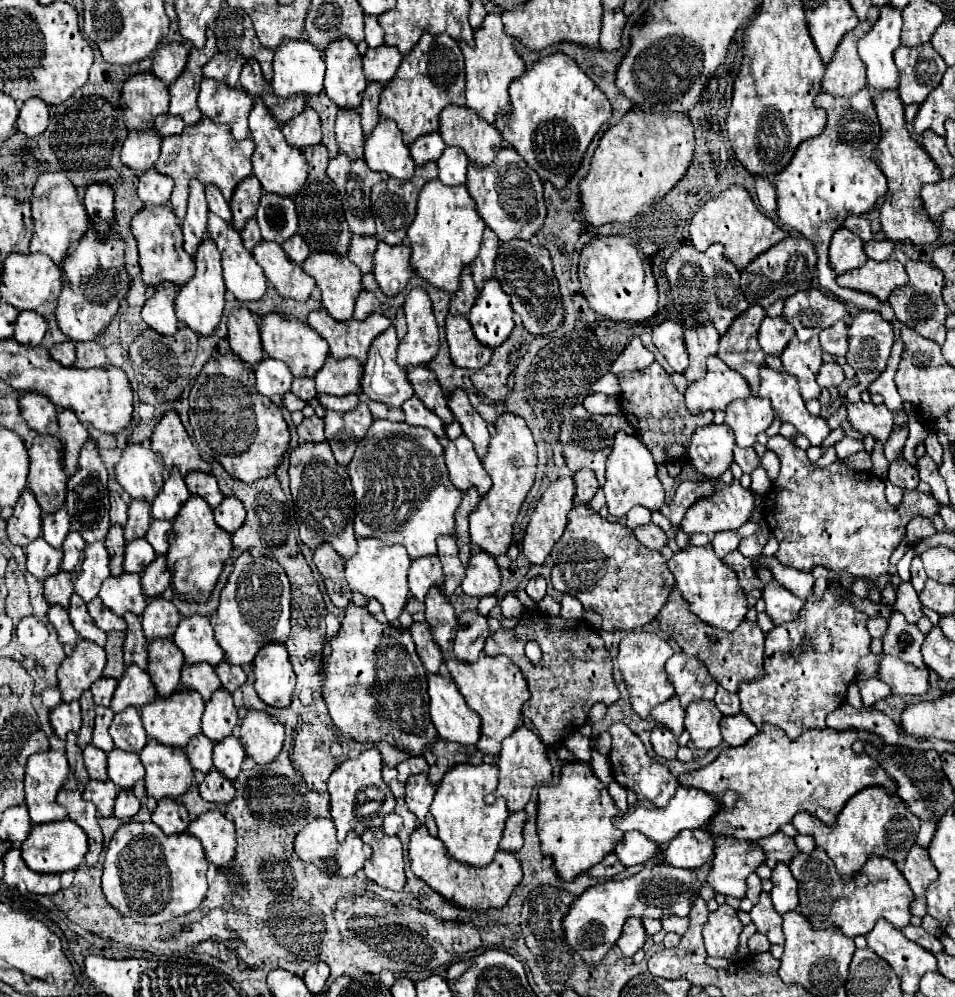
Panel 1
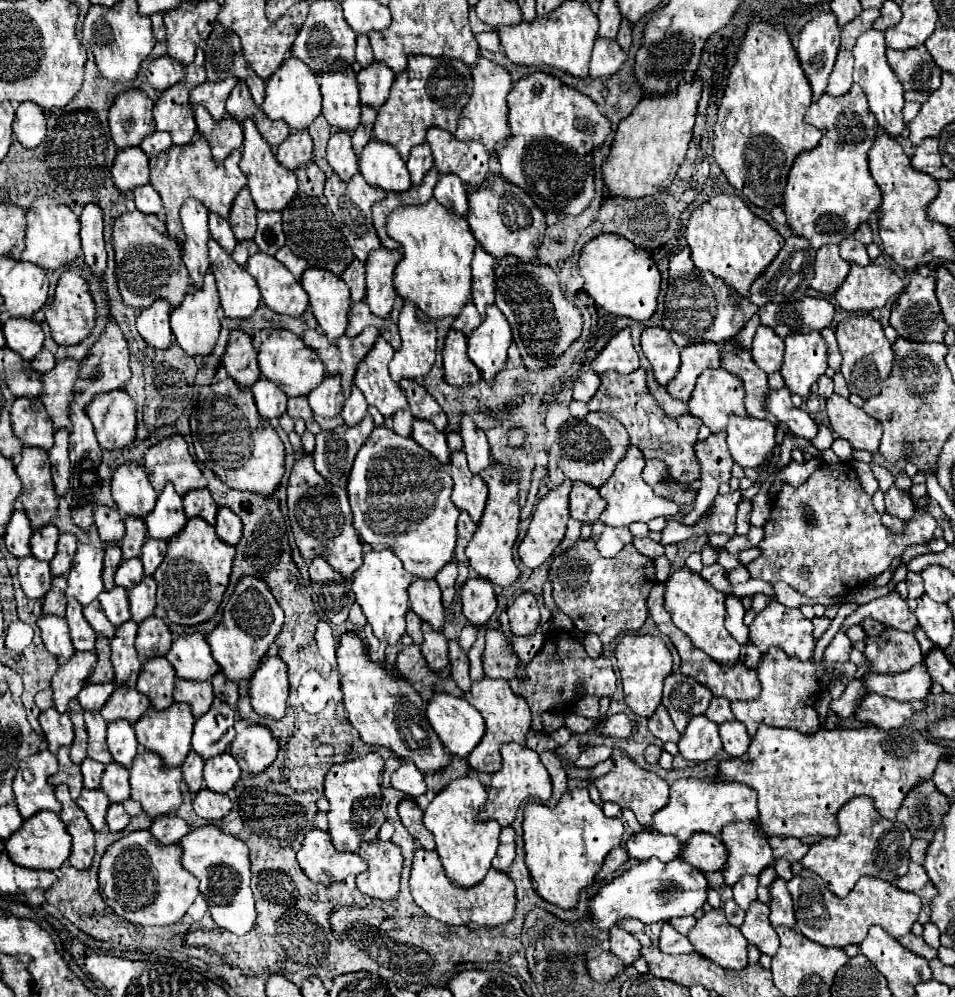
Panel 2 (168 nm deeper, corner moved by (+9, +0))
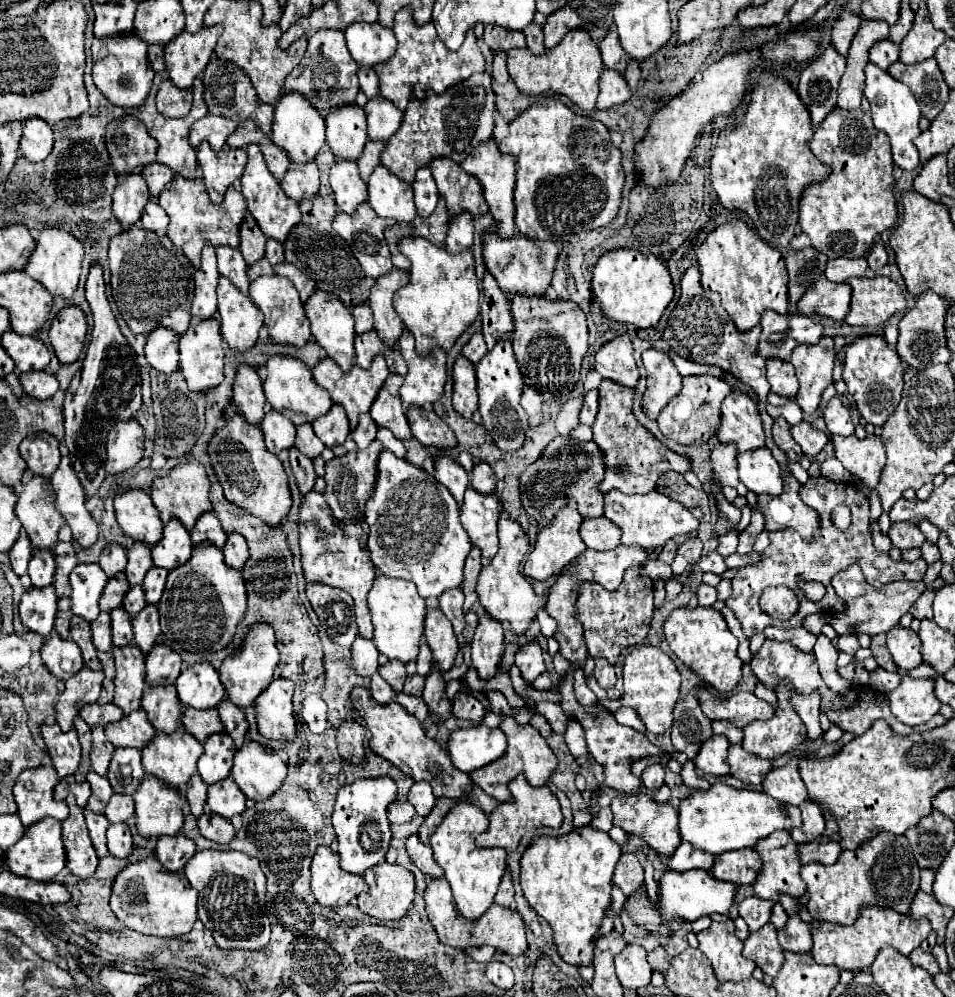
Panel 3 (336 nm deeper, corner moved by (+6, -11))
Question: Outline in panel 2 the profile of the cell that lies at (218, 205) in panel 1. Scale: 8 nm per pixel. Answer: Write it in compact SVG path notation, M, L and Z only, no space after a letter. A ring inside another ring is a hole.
M209 214L209 230L211 230L211 238L217 240L217 244L219 244L225 252L231 254L233 248L235 248L235 244L237 244L237 240L235 240L235 236L233 236L233 232L231 232L229 222L227 222L227 220L221 220L219 216Z

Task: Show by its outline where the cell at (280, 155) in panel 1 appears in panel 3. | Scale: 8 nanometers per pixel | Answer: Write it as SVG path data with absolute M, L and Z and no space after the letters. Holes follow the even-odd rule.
M256 143L252 147L248 147L248 165L242 173L240 185L242 185L242 195L248 199L248 211L260 225L262 233L276 241L284 241L288 231L302 217L300 205L294 199L288 199L288 195L284 195L280 183L276 183L276 179L272 179L272 175L268 175L268 167L264 167L264 159L260 159L260 147L256 147Z

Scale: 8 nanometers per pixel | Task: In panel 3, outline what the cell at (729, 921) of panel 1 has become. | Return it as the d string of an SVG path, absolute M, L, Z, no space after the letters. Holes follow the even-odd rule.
M722 921L700 931L698 949L710 959L714 973L720 981L744 981L752 977L756 965L742 957L742 941L734 935L734 923Z

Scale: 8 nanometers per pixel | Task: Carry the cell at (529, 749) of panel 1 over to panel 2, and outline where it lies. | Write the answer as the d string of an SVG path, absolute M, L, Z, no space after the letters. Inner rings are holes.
M505 744L505 748L501 748L501 756L503 756L503 768L491 778L489 798L481 808L479 822L495 820L499 822L499 826L505 828L513 824L515 814L523 802L533 798L547 802L551 798L551 778L539 760L539 754L531 748L521 748L519 744Z

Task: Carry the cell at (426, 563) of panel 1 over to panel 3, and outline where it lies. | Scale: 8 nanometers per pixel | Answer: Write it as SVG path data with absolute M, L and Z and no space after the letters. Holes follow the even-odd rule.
M428 607L428 615L424 619L424 635L432 649L434 661L440 665L442 671L448 671L454 665L458 641L452 631L452 625L438 607Z

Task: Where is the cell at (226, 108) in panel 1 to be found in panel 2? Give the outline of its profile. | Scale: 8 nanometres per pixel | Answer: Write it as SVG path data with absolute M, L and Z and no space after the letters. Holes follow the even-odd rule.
M195 108L195 122L197 132L211 144L211 156L215 164L223 162L225 156L229 156L233 150L241 150L243 130L241 124L237 124L235 120L225 118L221 124L213 124L205 108Z

